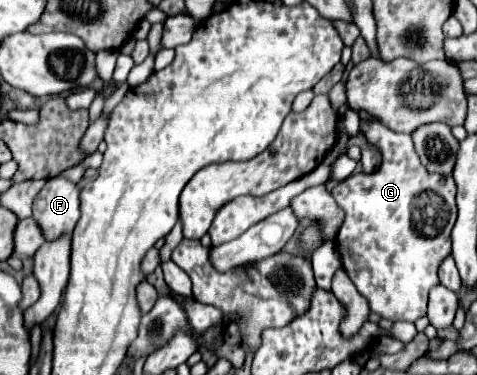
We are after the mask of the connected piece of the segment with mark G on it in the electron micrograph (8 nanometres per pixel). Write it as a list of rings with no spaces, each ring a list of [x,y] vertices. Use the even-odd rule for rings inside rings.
[[[360,123],[360,129],[364,133],[364,137],[368,139],[368,143],[376,145],[382,153],[382,163],[376,171],[372,173],[356,173],[356,175],[350,175],[348,179],[344,179],[342,183],[338,183],[334,189],[332,189],[332,195],[334,199],[338,201],[338,205],[346,211],[346,221],[342,223],[338,235],[336,235],[336,245],[338,245],[338,251],[340,251],[340,257],[342,257],[342,267],[346,271],[346,275],[352,279],[352,283],[356,285],[356,289],[360,291],[360,295],[364,295],[368,299],[368,305],[370,305],[370,311],[372,313],[378,313],[382,319],[390,319],[390,321],[416,321],[420,317],[426,315],[426,305],[428,305],[428,291],[438,285],[438,267],[440,263],[450,255],[450,233],[452,233],[452,227],[456,223],[456,183],[452,179],[452,175],[438,175],[438,173],[430,173],[422,167],[416,151],[414,151],[414,145],[412,145],[412,137],[406,135],[406,133],[394,133],[390,129],[386,129],[382,123]]]

